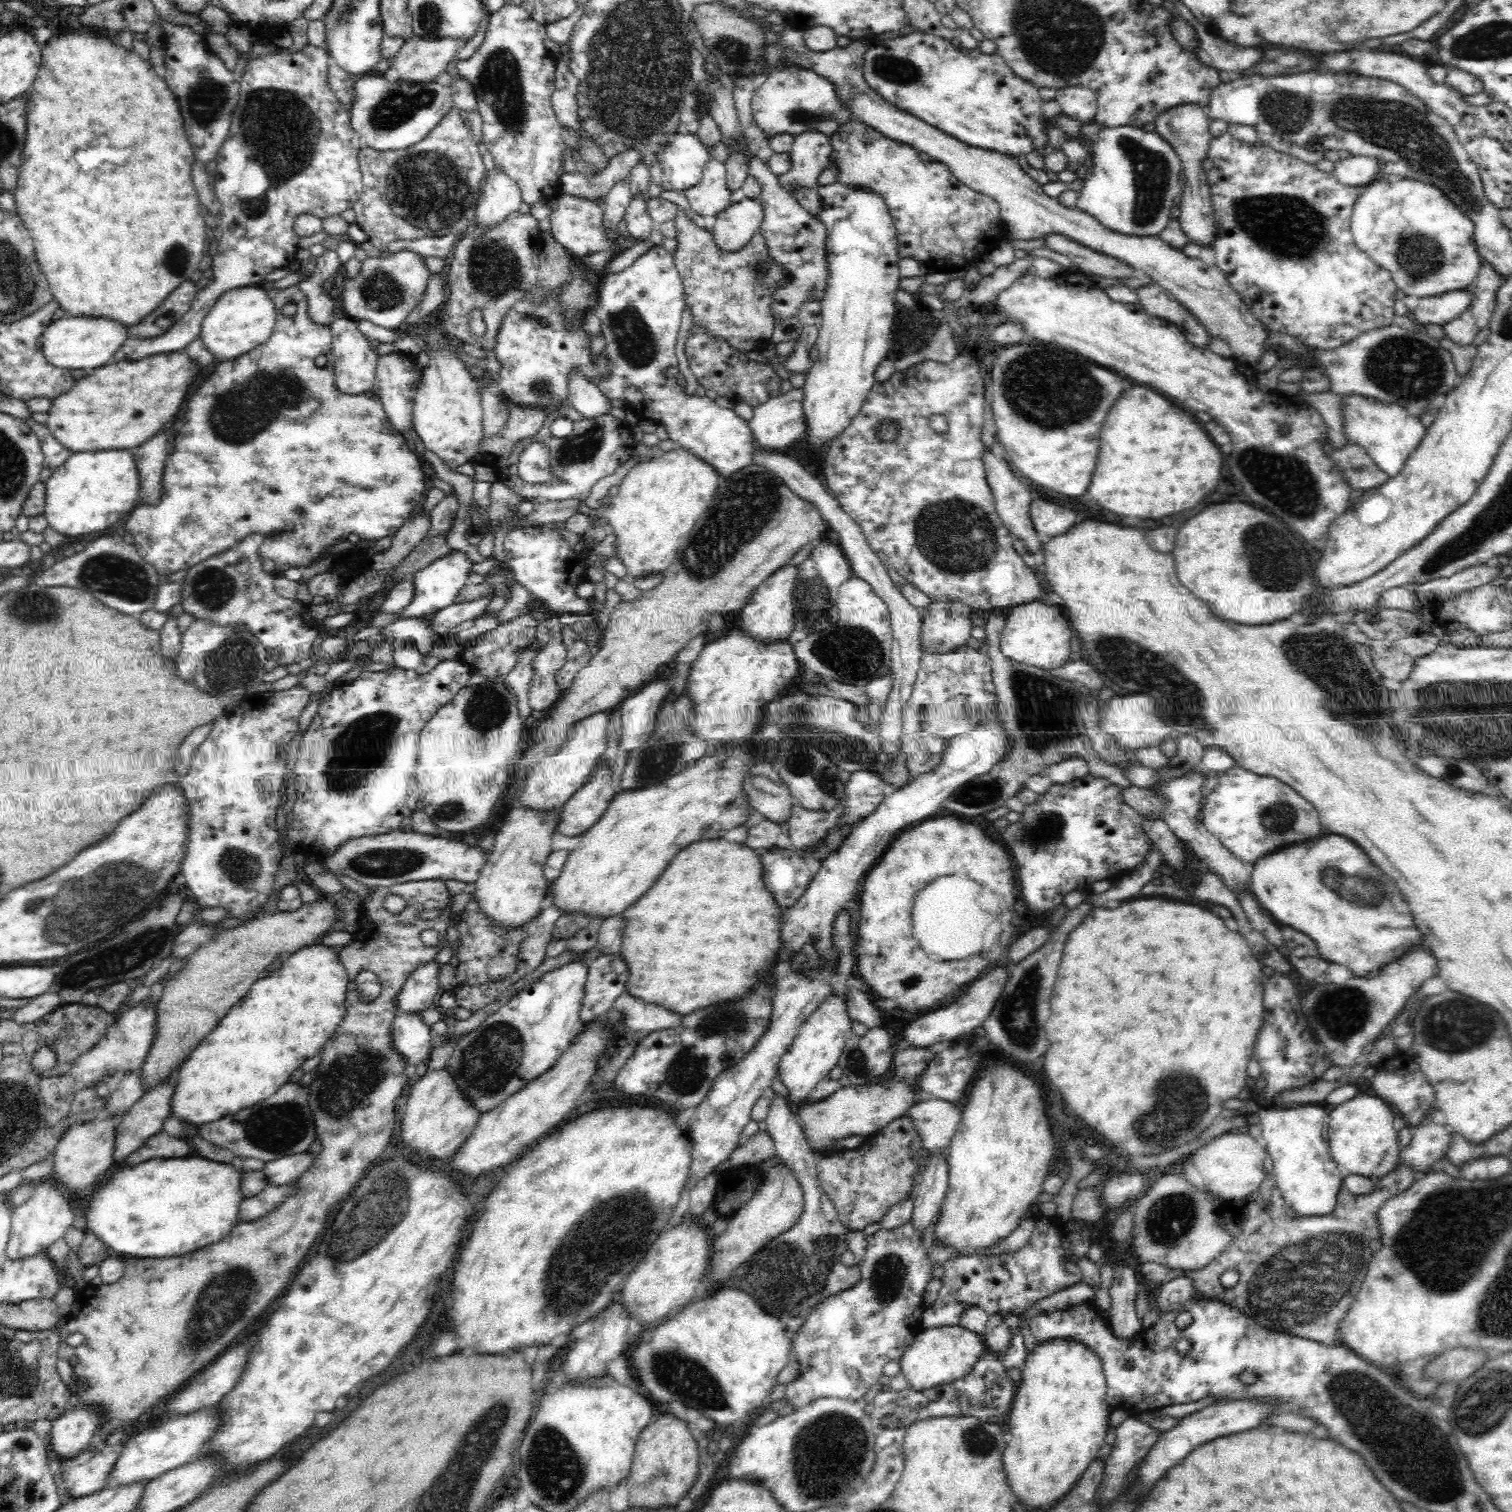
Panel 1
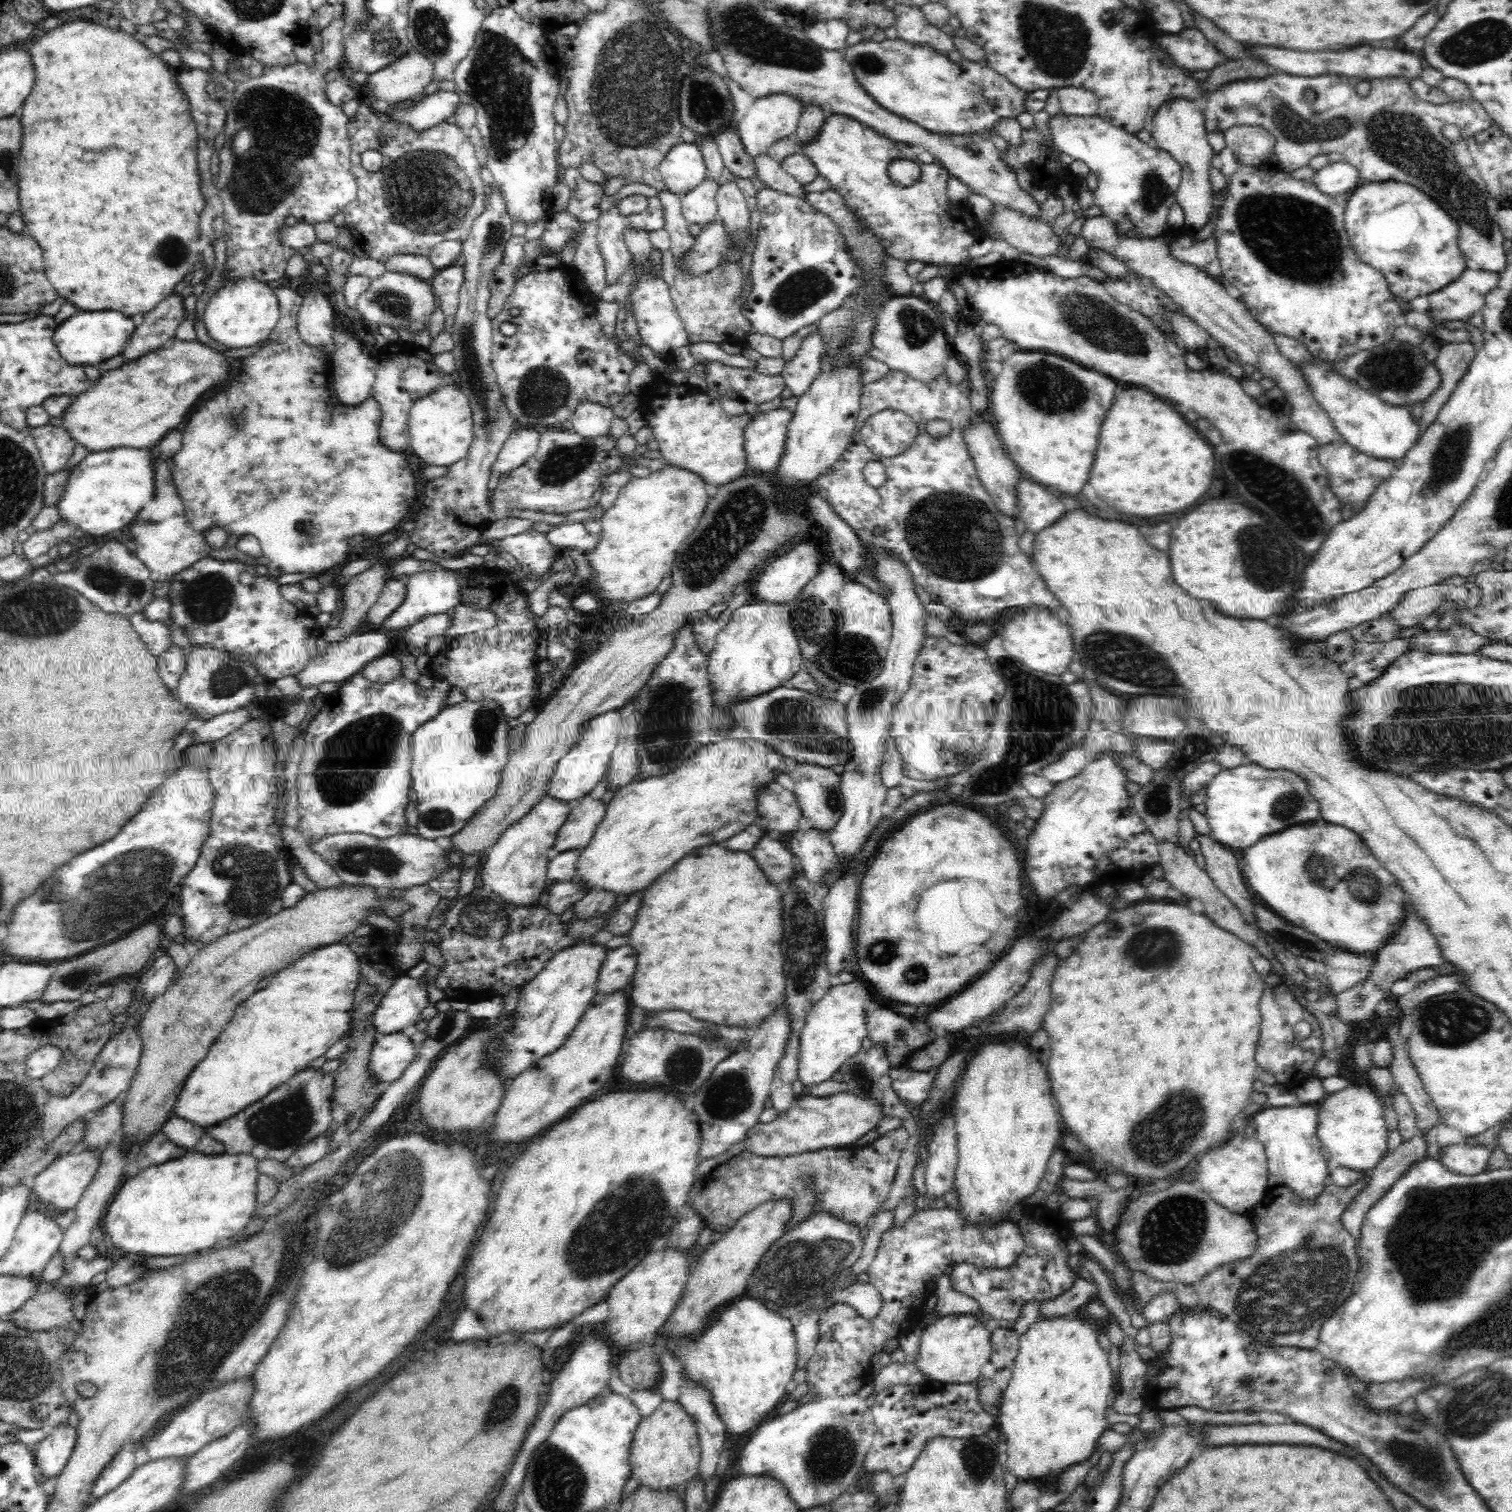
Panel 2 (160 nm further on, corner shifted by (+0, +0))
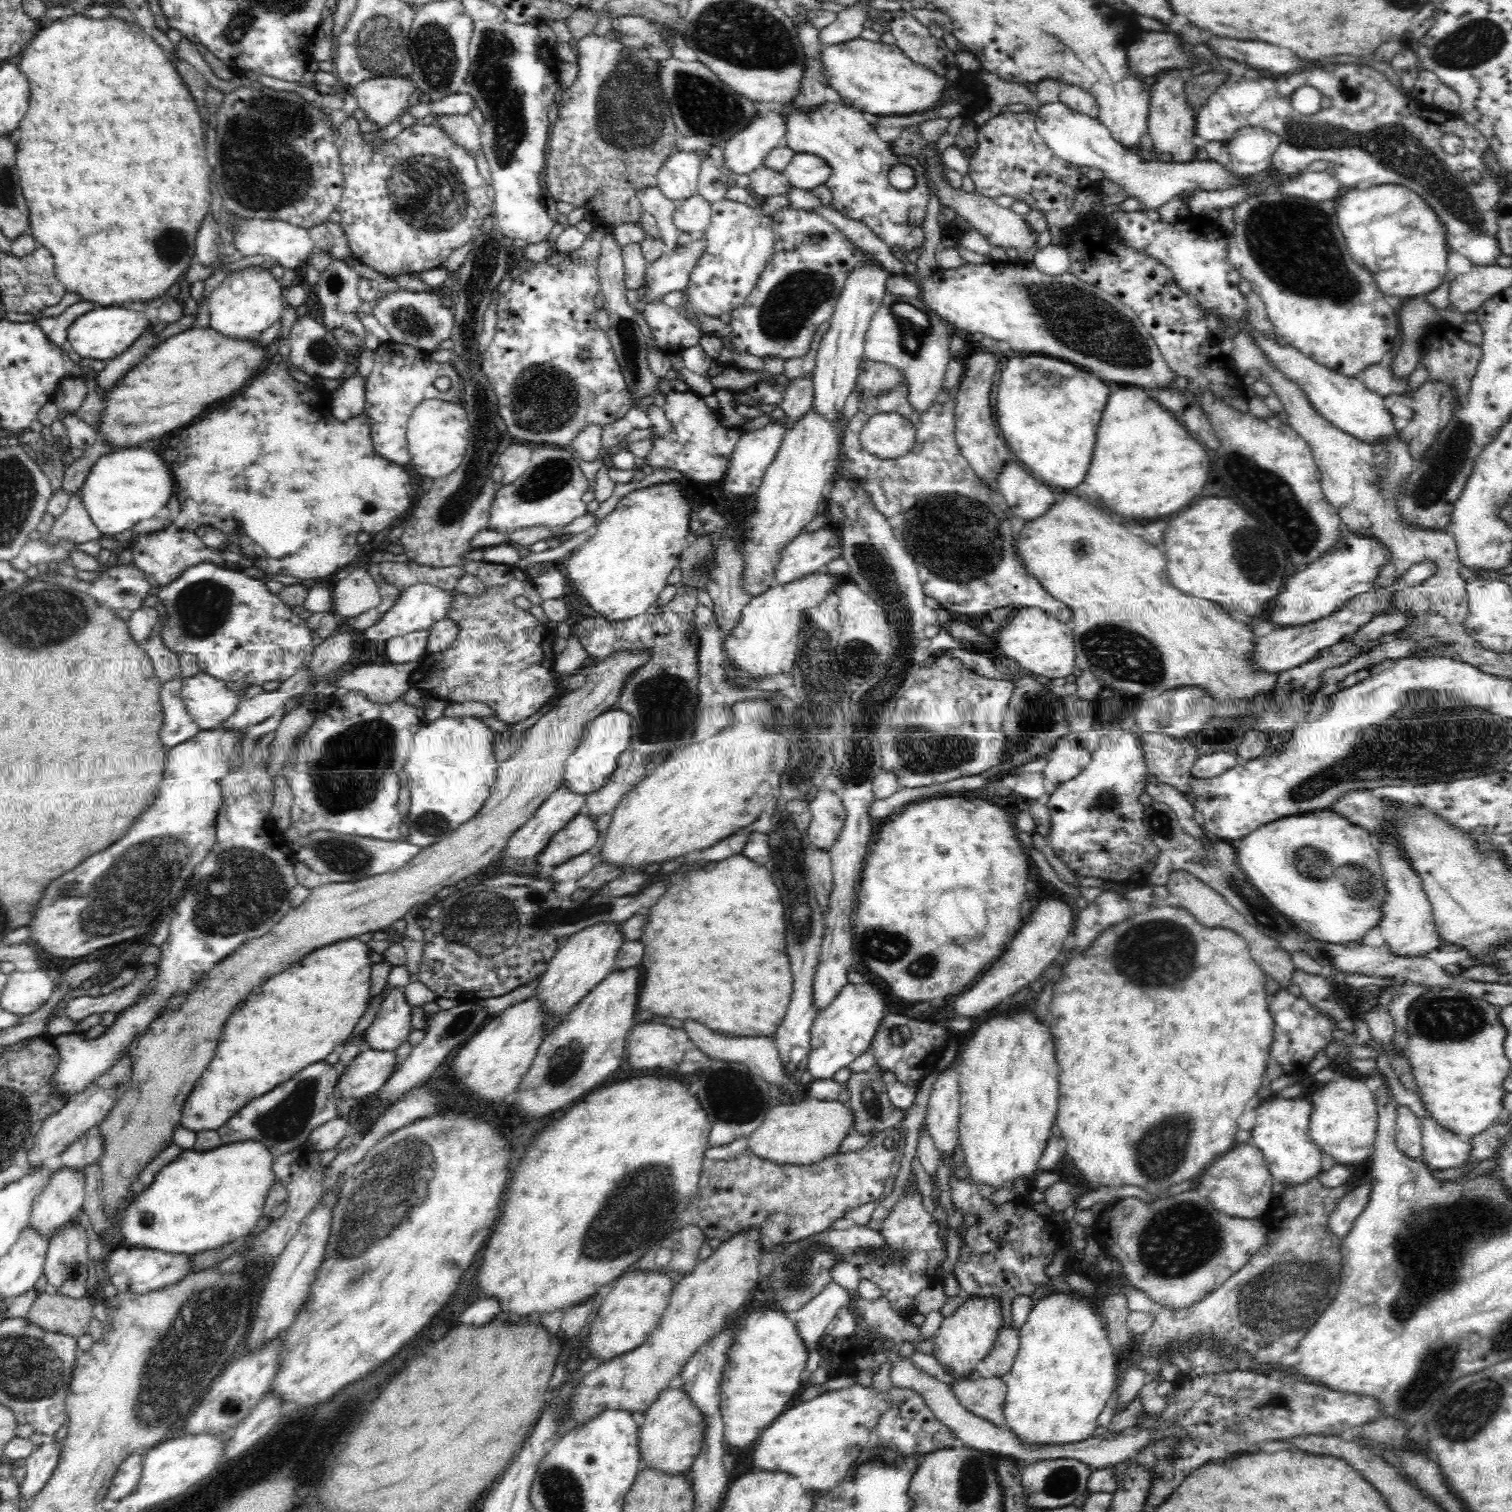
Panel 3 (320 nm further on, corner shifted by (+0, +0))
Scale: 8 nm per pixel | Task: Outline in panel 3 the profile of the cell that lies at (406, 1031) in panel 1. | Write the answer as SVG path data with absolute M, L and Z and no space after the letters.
M367 1047L348 1063L337 1080L337 1098L356 1102L378 1092L392 1076L395 1056L395 1052L382 1052Z

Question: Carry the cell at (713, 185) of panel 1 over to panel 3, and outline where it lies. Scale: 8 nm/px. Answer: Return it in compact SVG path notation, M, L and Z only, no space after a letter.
M693 194L684 202L677 203L673 214L673 221L679 232L694 234L706 230L711 219L712 205L698 194Z

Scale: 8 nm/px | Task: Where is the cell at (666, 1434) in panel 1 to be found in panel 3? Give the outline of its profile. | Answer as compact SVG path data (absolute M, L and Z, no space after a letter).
M682 1386L664 1389L643 1414L645 1422L638 1430L640 1460L668 1474L688 1474L696 1457L701 1453L706 1423L700 1409L692 1403Z

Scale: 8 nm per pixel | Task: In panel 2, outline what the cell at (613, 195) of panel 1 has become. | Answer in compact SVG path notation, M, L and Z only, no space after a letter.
M617 205L601 213L597 218L597 244L604 261L606 283L613 285L630 266L631 255L623 238L624 229L629 226L627 217L619 213Z

